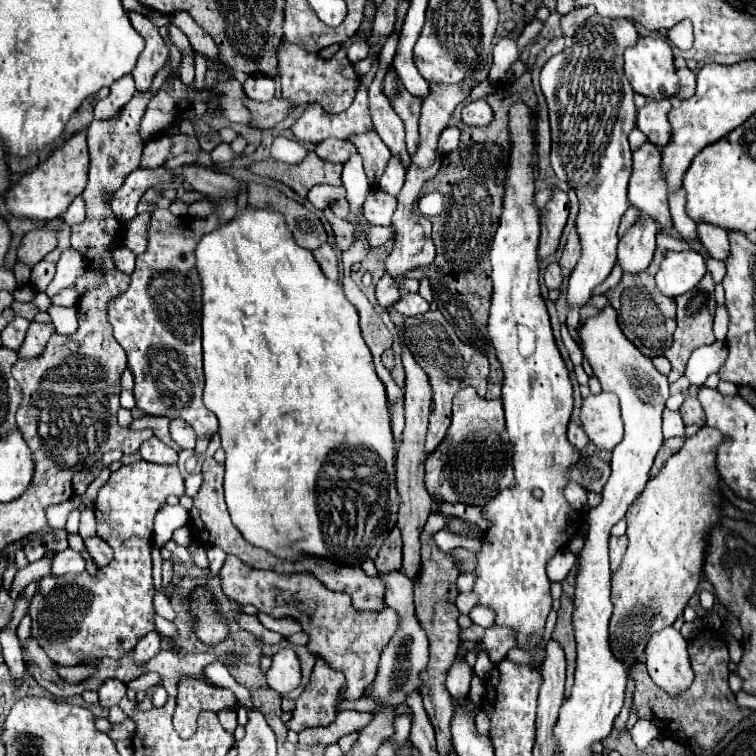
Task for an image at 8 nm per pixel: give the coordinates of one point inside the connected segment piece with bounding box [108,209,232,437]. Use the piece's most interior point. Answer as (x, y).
(157, 319)

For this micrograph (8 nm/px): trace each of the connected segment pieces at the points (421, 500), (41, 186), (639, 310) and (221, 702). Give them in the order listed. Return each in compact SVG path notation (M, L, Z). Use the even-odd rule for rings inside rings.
M400 341L402 345L402 361L404 361L404 369L406 369L406 427L402 433L402 441L398 447L398 455L396 455L396 485L398 485L398 493L400 493L400 511L398 511L398 527L402 531L402 541L404 541L404 567L402 571L408 575L408 579L416 581L416 575L420 573L420 535L424 531L426 519L430 515L430 495L424 487L424 461L426 461L426 449L424 449L424 437L426 437L426 429L428 429L428 415L430 415L430 401L432 401L432 391L430 391L430 383L428 383L428 375L422 371L422 367L418 367L418 363L414 361L414 357L410 355L410 351L406 349L406 345Z
M76 133L66 141L64 147L56 149L46 163L40 163L34 171L26 173L8 191L8 197L6 197L8 211L18 217L44 219L44 221L60 217L68 209L68 205L84 191L88 181L88 163L90 163L90 157L86 147L86 135Z
M658 249L648 269L644 269L640 275L622 275L622 281L606 293L608 301L618 313L620 329L648 357L662 355L672 345L672 335L676 329L676 301L672 297L662 295L654 283L660 259L664 259L664 251Z
M184 677L178 685L178 707L174 711L174 729L180 737L188 739L196 733L196 717L202 711L220 711L224 705L234 705L232 691L220 691L204 681Z

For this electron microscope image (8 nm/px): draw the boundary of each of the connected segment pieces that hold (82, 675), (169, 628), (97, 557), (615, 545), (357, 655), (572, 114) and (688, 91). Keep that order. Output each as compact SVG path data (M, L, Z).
M56 665L56 671L60 677L64 677L64 681L68 683L80 683L88 677L92 677L96 673L96 665L84 665L84 667L60 667Z
M154 613L154 624L156 625L156 632L159 634L172 636L176 635L176 629L172 621L166 620L156 613Z
M100 537L84 539L84 545L86 545L86 551L90 553L90 557L94 559L94 563L98 567L104 567L112 561L112 547L106 541L102 541Z
M610 537L610 569L616 571L626 551L626 537Z
M226 557L220 569L224 593L240 605L254 605L258 611L268 613L276 619L292 617L302 625L308 635L308 651L324 659L332 669L346 675L346 686L342 697L356 701L364 689L376 677L376 667L382 649L392 639L398 627L398 615L386 607L382 613L356 611L348 593L336 593L326 589L316 577L308 573L264 573L242 563L238 557Z
M594 15L576 29L576 43L570 43L562 53L550 57L540 73L540 87L548 103L550 127L552 127L552 169L558 179L564 179L574 187L580 199L580 213L576 229L582 243L582 257L568 279L568 305L586 305L592 297L592 289L598 287L612 271L616 263L616 229L620 217L630 207L628 203L628 179L632 173L632 151L628 145L628 133L636 127L634 89L624 75L624 51L638 41L638 31L628 19L608 19Z
M688 67L678 69L678 77L680 77L680 93L676 95L678 99L688 99L694 95L696 89L696 73L690 71Z

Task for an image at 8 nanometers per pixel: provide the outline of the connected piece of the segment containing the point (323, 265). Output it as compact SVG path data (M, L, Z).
M324 243L324 245L320 245L320 247L318 247L316 251L312 251L312 253L314 253L314 257L316 257L320 269L324 271L324 275L326 275L330 281L338 281L338 259L336 259L334 249L332 249L328 243Z

